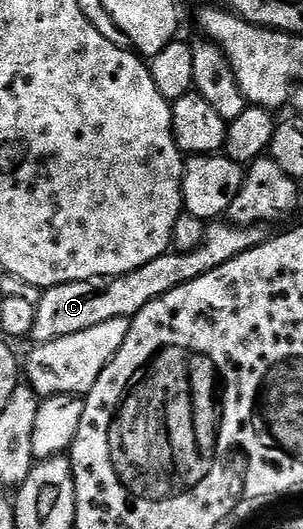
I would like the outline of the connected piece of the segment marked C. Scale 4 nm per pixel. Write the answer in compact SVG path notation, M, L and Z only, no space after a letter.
M213 220L206 225L203 244L199 244L195 252L167 252L143 264L143 268L130 274L121 274L118 278L95 278L92 282L52 286L42 293L37 302L32 341L40 344L59 340L63 336L75 336L75 332L87 332L87 328L95 328L95 324L103 324L116 318L132 320L140 310L147 308L147 304L151 304L151 300L219 268L219 264L227 264L227 260L266 241L265 230L264 225L234 226L228 220Z

